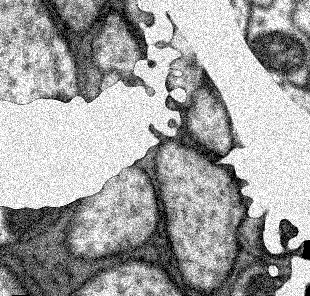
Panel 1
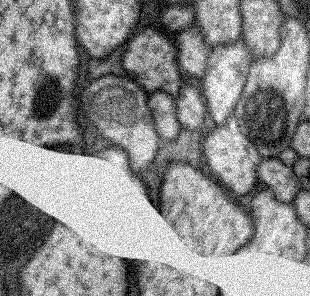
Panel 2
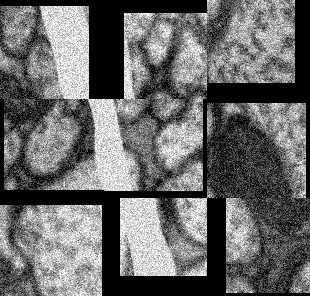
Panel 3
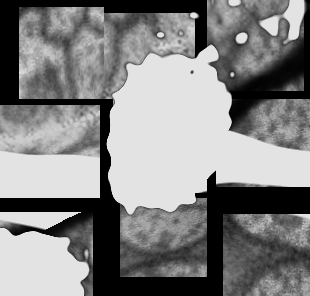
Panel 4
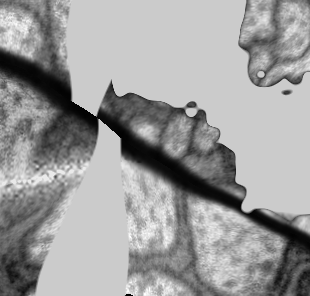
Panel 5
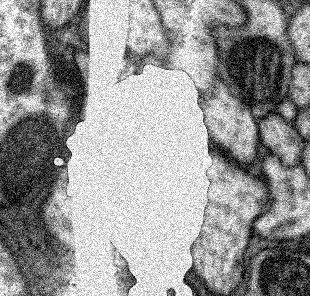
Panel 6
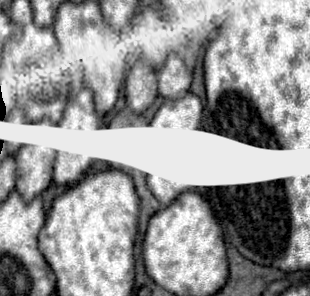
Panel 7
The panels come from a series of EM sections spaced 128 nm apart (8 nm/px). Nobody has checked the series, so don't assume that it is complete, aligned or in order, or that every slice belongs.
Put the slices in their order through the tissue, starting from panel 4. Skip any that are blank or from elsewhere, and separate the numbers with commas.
4, 2, 6, 5, 3, 1, 7

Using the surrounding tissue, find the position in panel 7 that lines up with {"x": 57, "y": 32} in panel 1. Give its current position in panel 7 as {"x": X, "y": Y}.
{"x": 236, "y": 24}

